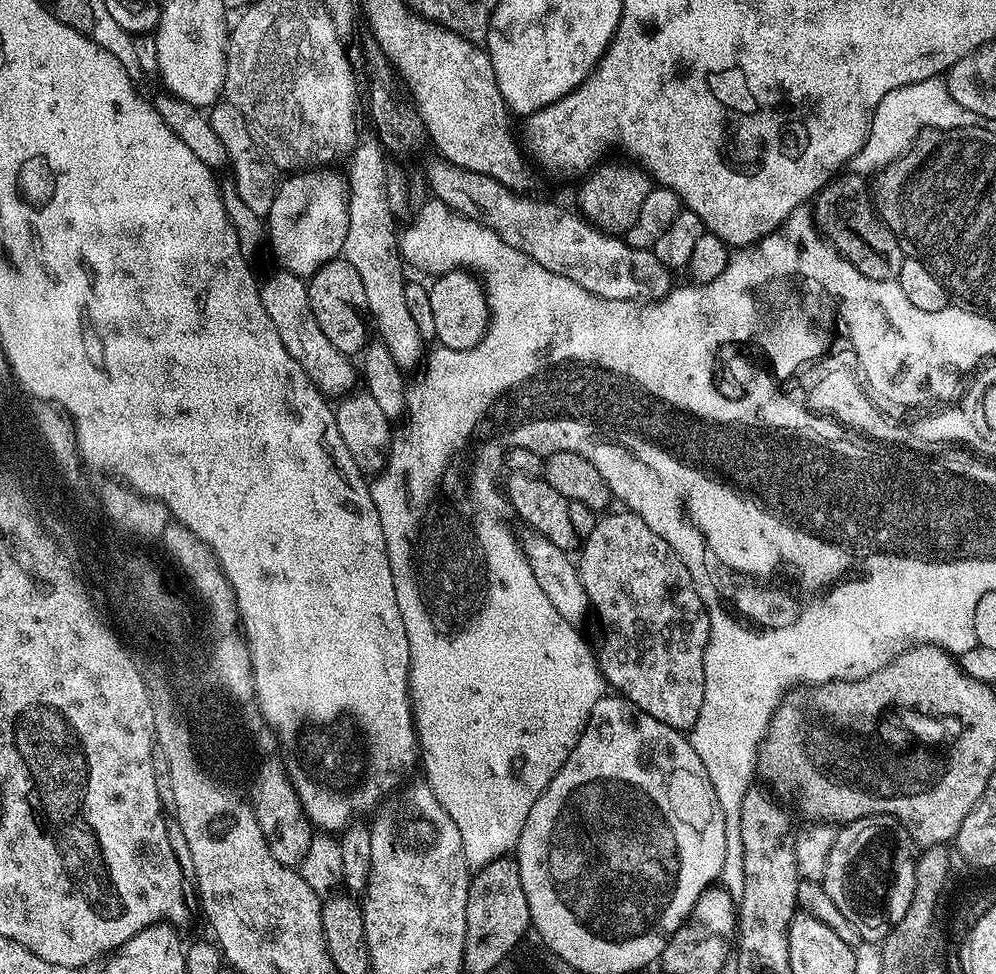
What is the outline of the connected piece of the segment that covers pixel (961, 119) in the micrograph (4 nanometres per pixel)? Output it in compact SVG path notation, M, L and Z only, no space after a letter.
M939 76L926 78L922 82L914 82L910 86L898 86L898 90L890 90L878 102L878 106L872 115L870 130L862 150L854 154L850 161L850 168L857 176L871 177L877 170L885 168L890 162L894 162L920 136L925 128L941 128L942 130L954 130L955 128L977 127L978 118L974 110L966 110L954 102L948 93L948 85Z

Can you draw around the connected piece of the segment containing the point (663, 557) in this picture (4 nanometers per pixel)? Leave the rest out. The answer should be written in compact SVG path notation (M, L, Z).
M627 510L619 511L613 516L601 515L596 521L593 532L583 540L582 547L579 549L579 552L581 551L580 560L578 559L580 582L588 595L591 611L593 613L596 611L596 616L600 619L600 632L604 635L604 641L600 644L600 652L598 648L600 673L604 676L605 685L613 693L623 696L631 704L638 706L638 710L650 714L650 718L658 718L658 722L666 722L666 726L671 728L690 730L696 725L696 719L702 710L702 702L704 701L704 659L706 658L706 646L710 639L708 608L702 602L702 598L694 586L694 578L690 578L690 570L686 570L682 558L678 558L678 554L674 554L670 545L658 534L654 534L654 530L650 530L650 526L646 526L646 522L642 522L640 516L635 516Z

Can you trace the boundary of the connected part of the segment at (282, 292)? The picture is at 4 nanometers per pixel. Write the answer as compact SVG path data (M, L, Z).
M283 270L275 271L265 280L263 277L260 297L262 306L266 306L266 314L270 314L270 322L274 322L274 330L278 330L278 338L282 338L282 346L286 346L286 354L290 354L290 358L294 358L294 362L306 370L308 377L321 392L345 393L353 387L355 378L358 378L357 369L352 369L353 361L340 352L338 346L326 338L326 334L322 334L322 326L318 326L318 318L314 318L314 310L310 306L305 277Z

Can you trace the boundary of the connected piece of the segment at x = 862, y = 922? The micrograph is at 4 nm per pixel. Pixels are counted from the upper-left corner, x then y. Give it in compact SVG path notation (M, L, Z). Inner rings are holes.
M867 816L861 820L850 820L837 831L834 846L830 846L830 858L826 858L826 874L822 883L834 906L846 914L846 922L858 930L861 941L879 942L898 922L902 922L902 914L906 914L910 898L914 898L917 855L918 845L912 840L911 834L892 816Z

